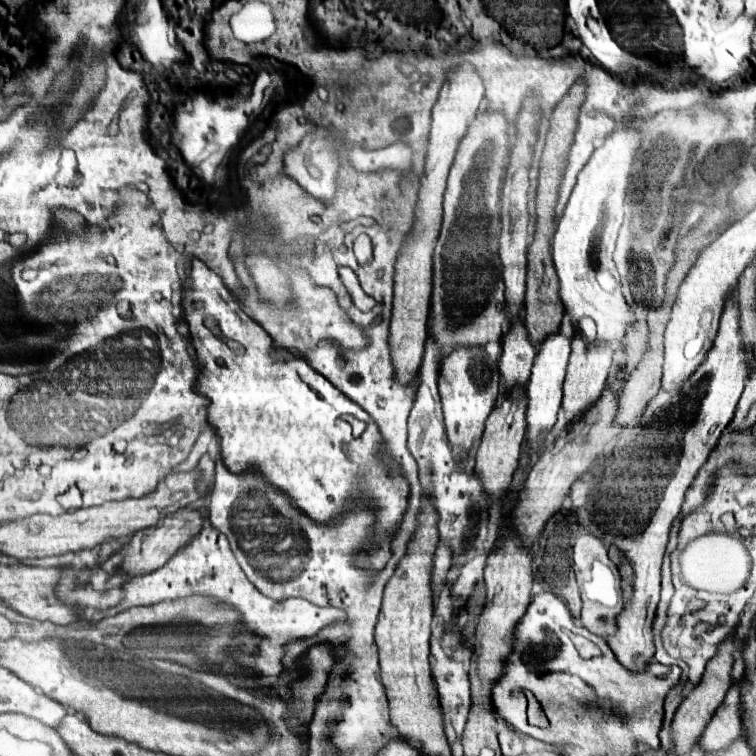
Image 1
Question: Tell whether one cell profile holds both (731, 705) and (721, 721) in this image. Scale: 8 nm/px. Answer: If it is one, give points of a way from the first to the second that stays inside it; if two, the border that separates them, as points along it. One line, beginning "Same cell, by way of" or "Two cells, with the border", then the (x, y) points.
Same cell, by way of (726, 714)

